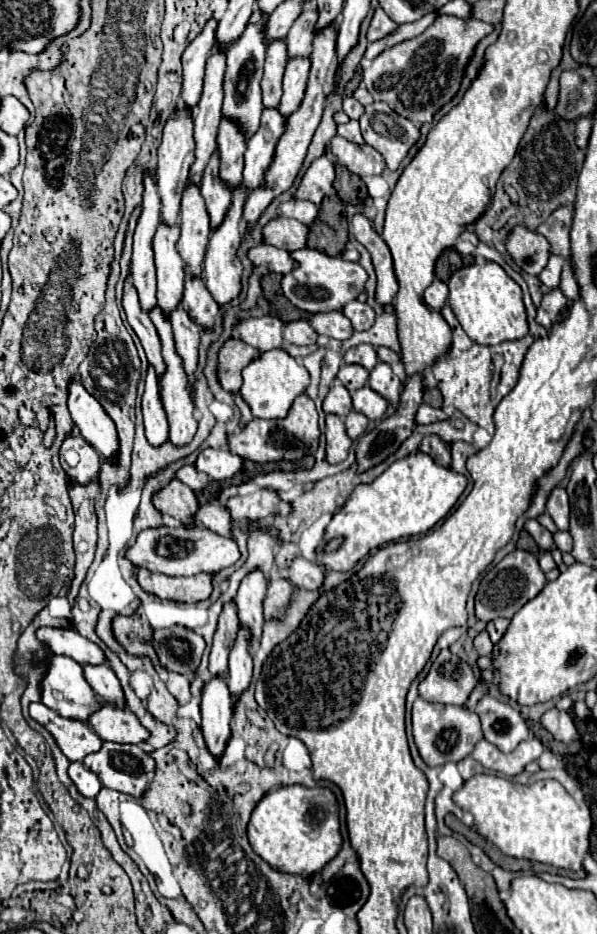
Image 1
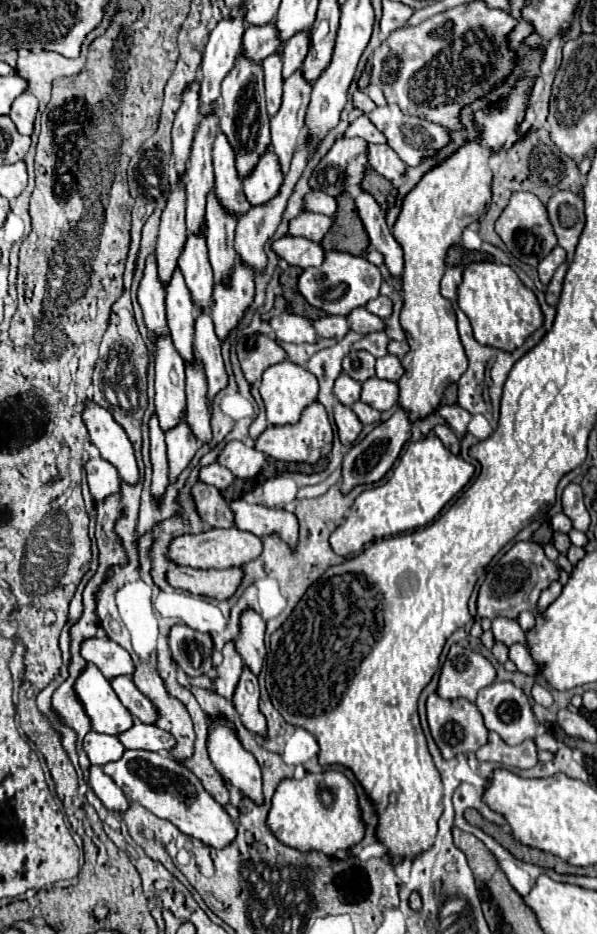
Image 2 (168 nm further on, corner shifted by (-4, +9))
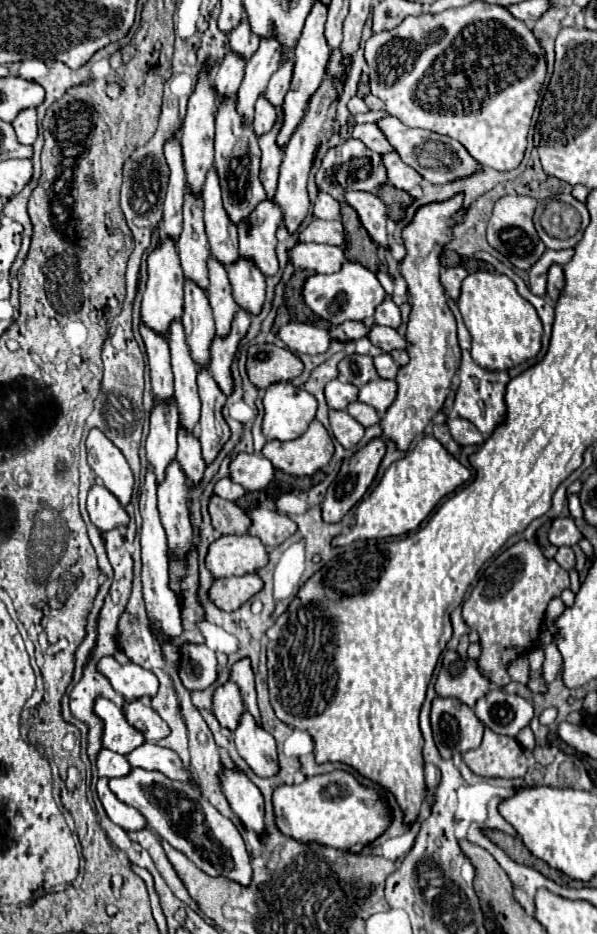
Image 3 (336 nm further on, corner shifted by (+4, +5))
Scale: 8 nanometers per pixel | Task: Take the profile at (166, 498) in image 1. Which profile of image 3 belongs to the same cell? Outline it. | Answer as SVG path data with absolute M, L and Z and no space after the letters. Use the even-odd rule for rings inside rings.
M211 496L209 500L209 514L211 524L217 530L217 534L245 534L249 528L247 514L235 506L229 500L223 500L219 496Z

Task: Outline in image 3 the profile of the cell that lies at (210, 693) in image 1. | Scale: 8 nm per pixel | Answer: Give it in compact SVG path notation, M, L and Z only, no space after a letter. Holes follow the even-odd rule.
M233 768L221 770L221 790L225 792L225 798L229 800L233 812L239 816L239 820L253 830L255 834L263 834L263 796L259 788L247 778L245 772Z

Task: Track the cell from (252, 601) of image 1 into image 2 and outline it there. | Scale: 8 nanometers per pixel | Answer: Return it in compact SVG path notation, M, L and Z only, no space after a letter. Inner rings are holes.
M245 610L241 616L241 636L237 640L237 652L243 664L255 676L259 676L265 660L263 634L265 634L265 620L257 612Z

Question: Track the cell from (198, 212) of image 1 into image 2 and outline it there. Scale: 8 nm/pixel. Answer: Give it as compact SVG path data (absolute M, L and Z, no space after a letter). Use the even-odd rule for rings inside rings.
M189 236L185 252L181 252L179 270L191 292L197 310L209 310L213 306L213 272L209 268L209 258L205 252L203 236Z

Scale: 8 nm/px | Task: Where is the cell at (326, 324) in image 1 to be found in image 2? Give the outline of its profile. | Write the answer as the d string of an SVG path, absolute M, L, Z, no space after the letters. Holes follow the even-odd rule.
M355 308L347 318L351 322L351 330L359 332L359 334L385 330L385 322L379 316L375 316L369 310L365 310L365 308Z

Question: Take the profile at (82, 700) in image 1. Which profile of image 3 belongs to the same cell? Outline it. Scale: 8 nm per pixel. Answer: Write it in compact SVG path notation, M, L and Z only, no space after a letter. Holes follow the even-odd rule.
M99 696L95 700L93 712L101 718L103 722L103 736L101 742L105 748L119 752L119 754L129 754L133 748L145 742L143 734L137 732L129 722L125 720L123 712L119 706L115 706L111 700Z

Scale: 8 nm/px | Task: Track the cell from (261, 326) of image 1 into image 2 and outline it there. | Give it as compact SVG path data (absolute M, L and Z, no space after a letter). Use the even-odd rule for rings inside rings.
M281 314L279 318L271 320L271 326L275 330L277 340L281 342L293 342L293 344L315 344L319 342L319 336L313 328L313 322L297 316L297 314Z

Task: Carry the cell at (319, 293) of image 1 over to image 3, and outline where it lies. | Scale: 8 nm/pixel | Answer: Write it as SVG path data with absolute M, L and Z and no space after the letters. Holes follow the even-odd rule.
M345 262L335 274L313 274L303 284L305 304L323 320L331 324L341 324L345 320L369 320L375 308L385 300L385 290L373 272L357 262Z

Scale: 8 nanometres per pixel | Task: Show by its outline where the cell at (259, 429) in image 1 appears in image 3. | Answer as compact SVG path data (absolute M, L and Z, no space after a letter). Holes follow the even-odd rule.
M313 420L305 434L295 440L269 440L261 454L291 476L311 476L333 456L333 440L319 420Z

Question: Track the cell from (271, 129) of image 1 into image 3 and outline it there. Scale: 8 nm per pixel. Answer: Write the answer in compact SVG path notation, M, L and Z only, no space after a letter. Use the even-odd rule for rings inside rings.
M261 200L253 210L253 216L239 228L239 256L253 258L265 276L277 272L275 256L275 232L281 224L281 212L277 212L275 200Z

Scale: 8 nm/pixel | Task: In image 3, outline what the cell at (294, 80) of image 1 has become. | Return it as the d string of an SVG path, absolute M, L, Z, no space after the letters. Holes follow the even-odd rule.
M281 106L277 108L277 122L273 126L273 132L265 132L265 136L259 138L259 148L263 152L261 182L265 186L269 200L273 200L277 192L277 176L279 176L279 164L281 164L281 152L283 152L283 148L277 144L277 128L281 128Z

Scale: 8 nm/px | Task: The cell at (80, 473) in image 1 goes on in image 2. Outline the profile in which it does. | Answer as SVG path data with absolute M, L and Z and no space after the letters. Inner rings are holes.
M91 458L85 464L85 468L87 468L87 482L91 488L91 496L97 504L103 502L111 494L119 494L121 478L119 478L117 470L107 460Z

